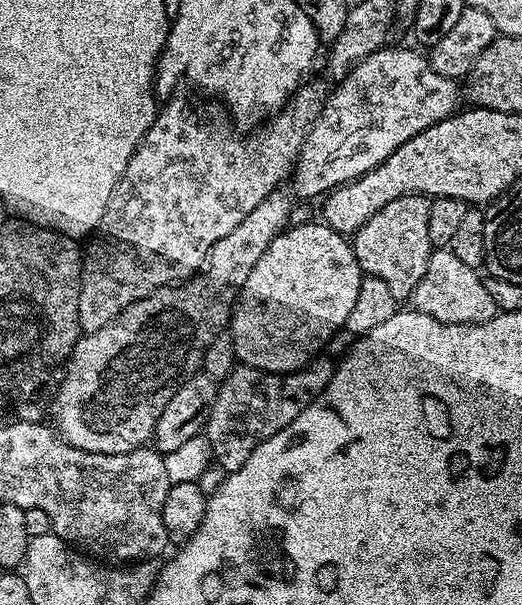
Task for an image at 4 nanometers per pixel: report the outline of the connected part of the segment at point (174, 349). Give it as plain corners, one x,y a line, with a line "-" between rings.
280,188
274,190
269,196
265,196
265,200
261,200
261,204
257,204
257,208
253,208
253,212
249,212
249,216
245,216
245,220
241,220
241,224
237,224
237,228
233,228
233,232
229,232
229,236
217,240
217,244
213,244
213,248
209,248
203,269
199,273
192,274
190,278
178,284
162,286
160,290
154,290
148,298
137,300
129,308
122,310
112,322
105,324
105,328
97,328
97,332
92,334
83,334
79,341
74,343
72,350
75,351
71,354
71,367
68,368
63,383
61,381
58,383
57,389
54,391
54,402
49,411
50,417
55,417
53,426
60,438
64,438
75,448
98,454
124,454
130,450
146,447
152,441
157,420
161,416
161,412
165,412
165,404
169,404
169,400
173,400
173,392
177,392
177,388
181,388
181,384
188,382
194,374
200,373
203,357
209,344
214,340
215,335
230,323
231,311
235,308
235,301
239,299
239,293
245,280
249,280
249,272
253,272
257,260
261,260
261,256
265,256
265,248
269,248
269,244
273,244
275,237
287,229
291,221
291,210
297,205
297,202
294,197
291,199
285,191
286,189

